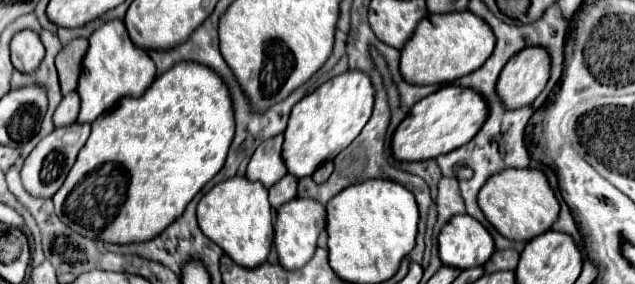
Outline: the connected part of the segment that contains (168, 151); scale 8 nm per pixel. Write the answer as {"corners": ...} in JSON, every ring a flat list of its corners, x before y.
{"corners":[[180,61,156,77,142,97,122,97,114,109,108,109,92,123,92,133,78,153,72,171,52,197,56,215,76,233,90,239,118,245,148,241,180,217,194,195,224,167,234,133,236,121,230,89,222,85,218,73,208,65]]}

